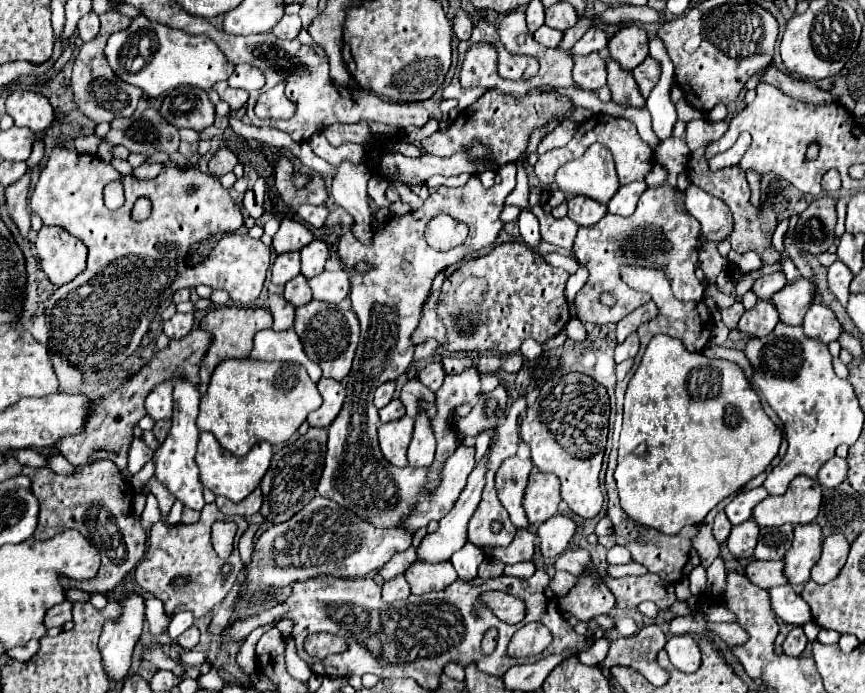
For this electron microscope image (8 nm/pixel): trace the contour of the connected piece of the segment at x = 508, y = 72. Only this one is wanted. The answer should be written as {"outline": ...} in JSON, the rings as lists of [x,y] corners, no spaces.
{"outline":[[[497,43],[497,49],[501,51],[501,77],[503,77],[503,79],[511,79],[511,81],[529,81],[531,77],[537,75],[539,65],[537,65],[537,61],[535,61],[533,57],[527,57],[527,55],[511,57],[503,47],[499,47],[499,43]]]}

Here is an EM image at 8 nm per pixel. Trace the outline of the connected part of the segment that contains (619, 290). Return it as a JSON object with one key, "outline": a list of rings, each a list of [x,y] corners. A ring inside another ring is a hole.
{"outline":[[[661,185],[661,187],[655,187],[655,189],[645,189],[645,193],[641,195],[641,199],[639,199],[639,205],[637,205],[637,211],[633,213],[633,215],[629,215],[629,217],[619,217],[619,215],[611,215],[611,213],[607,213],[597,225],[593,225],[593,227],[581,227],[579,231],[577,231],[577,237],[575,237],[575,245],[573,245],[573,253],[575,253],[575,257],[577,257],[577,261],[581,263],[581,265],[585,265],[587,269],[589,269],[589,281],[587,281],[587,285],[577,293],[577,297],[575,297],[575,303],[573,303],[573,307],[575,307],[575,317],[581,321],[581,323],[619,323],[623,317],[627,317],[631,311],[635,311],[637,307],[641,307],[643,303],[647,303],[651,297],[649,295],[645,295],[645,293],[637,293],[635,289],[631,289],[623,279],[621,279],[621,275],[619,275],[619,269],[621,269],[621,265],[625,265],[625,259],[637,259],[643,251],[647,251],[649,255],[651,253],[655,253],[655,267],[663,267],[663,271],[665,271],[665,275],[669,277],[669,281],[673,283],[673,295],[677,297],[679,301],[701,301],[703,299],[703,291],[705,291],[705,287],[707,287],[707,281],[705,281],[705,277],[701,275],[701,271],[699,271],[699,275],[697,275],[697,253],[699,253],[699,245],[701,245],[701,241],[699,241],[699,235],[701,235],[701,225],[695,221],[695,217],[691,217],[687,211],[679,211],[679,205],[683,203],[683,199],[685,199],[685,193],[683,191],[679,191],[679,189],[675,189],[675,187],[671,187],[671,185]],[[601,293],[611,293],[613,297],[615,297],[615,305],[613,307],[607,307],[607,305],[603,305],[601,301],[599,301],[599,297],[601,297]]]}

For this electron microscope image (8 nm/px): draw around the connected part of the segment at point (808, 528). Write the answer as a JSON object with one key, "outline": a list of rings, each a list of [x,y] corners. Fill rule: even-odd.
{"outline":[[[817,523],[797,525],[793,545],[785,555],[785,573],[789,583],[805,583],[811,575],[811,567],[821,557],[821,527]]]}

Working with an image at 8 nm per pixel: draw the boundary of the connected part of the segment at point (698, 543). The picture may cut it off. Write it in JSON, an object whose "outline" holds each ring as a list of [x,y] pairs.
{"outline":[[[737,493],[730,495],[713,508],[704,521],[698,525],[697,537],[693,539],[693,547],[699,553],[700,564],[707,569],[709,565],[719,556],[720,545],[713,536],[713,522],[720,510],[724,508],[737,496]]]}

